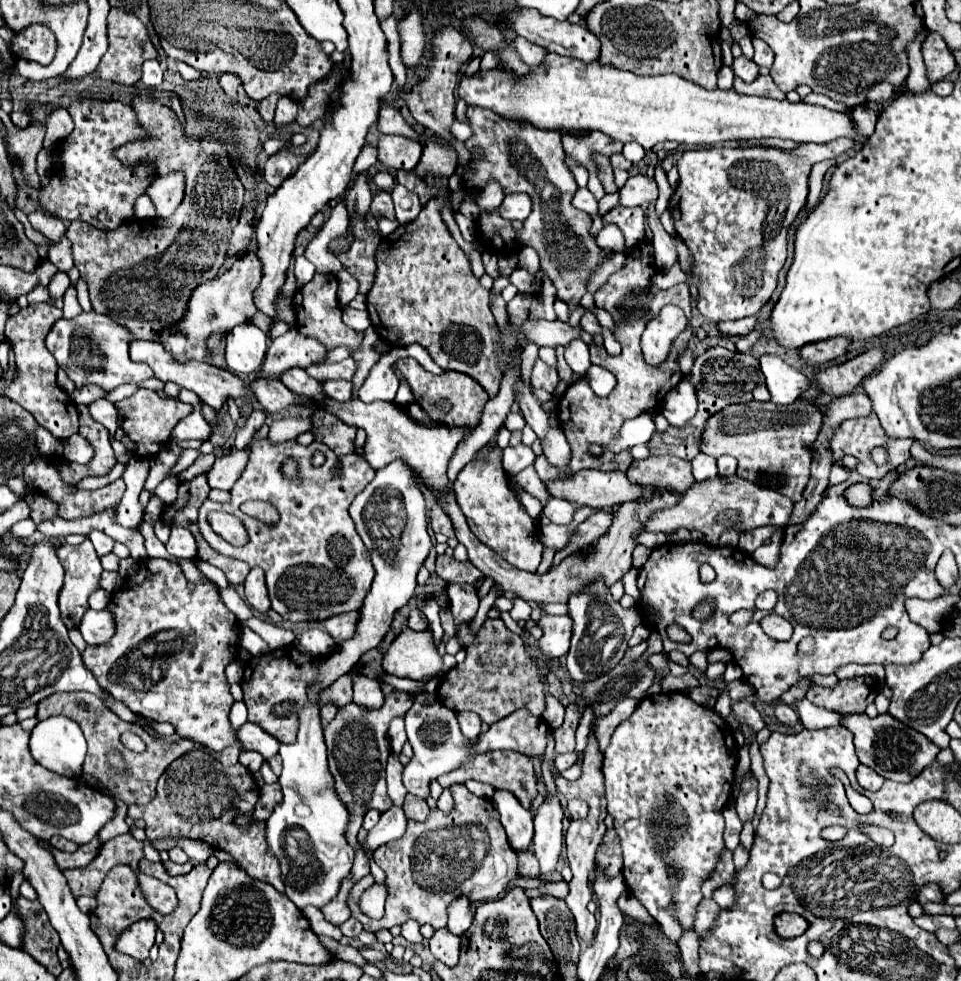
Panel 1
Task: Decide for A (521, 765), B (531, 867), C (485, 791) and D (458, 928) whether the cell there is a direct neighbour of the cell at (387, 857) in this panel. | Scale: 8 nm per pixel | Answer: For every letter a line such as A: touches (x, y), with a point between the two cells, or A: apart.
A: touches (457, 783)
B: touches (517, 868)
C: touches (475, 794)
D: touches (450, 905)

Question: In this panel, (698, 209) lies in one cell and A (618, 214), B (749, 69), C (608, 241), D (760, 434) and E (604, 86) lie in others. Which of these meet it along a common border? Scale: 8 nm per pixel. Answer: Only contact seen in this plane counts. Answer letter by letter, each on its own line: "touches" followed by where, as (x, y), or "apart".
A: apart
B: apart
C: apart
D: apart
E: touches (832, 140)

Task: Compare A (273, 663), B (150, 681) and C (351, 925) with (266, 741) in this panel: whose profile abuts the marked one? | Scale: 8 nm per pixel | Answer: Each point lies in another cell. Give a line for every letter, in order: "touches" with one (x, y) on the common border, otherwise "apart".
A: touches (266, 731)
B: touches (238, 737)
C: apart

